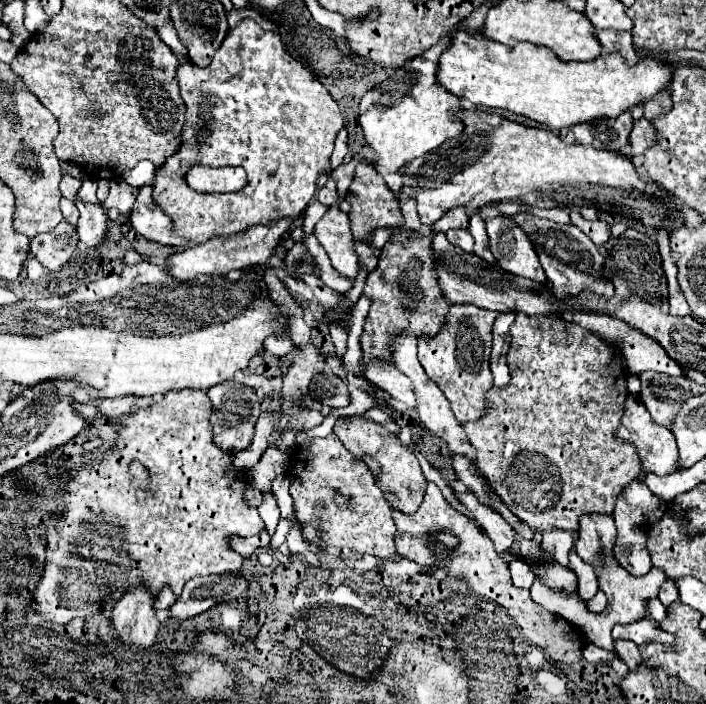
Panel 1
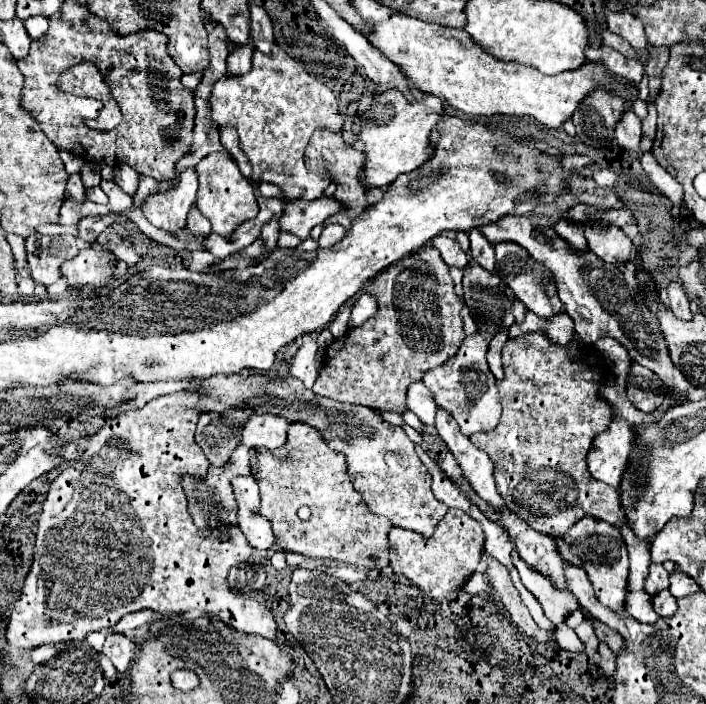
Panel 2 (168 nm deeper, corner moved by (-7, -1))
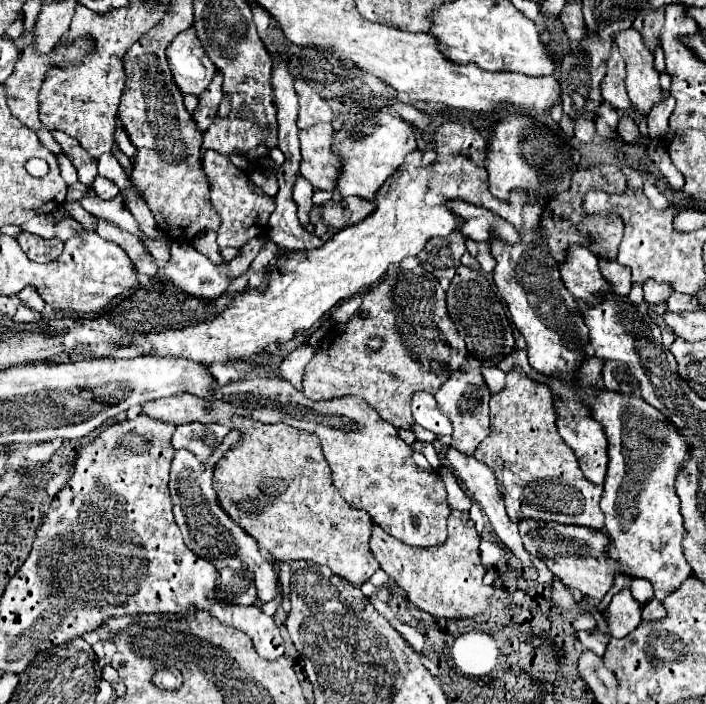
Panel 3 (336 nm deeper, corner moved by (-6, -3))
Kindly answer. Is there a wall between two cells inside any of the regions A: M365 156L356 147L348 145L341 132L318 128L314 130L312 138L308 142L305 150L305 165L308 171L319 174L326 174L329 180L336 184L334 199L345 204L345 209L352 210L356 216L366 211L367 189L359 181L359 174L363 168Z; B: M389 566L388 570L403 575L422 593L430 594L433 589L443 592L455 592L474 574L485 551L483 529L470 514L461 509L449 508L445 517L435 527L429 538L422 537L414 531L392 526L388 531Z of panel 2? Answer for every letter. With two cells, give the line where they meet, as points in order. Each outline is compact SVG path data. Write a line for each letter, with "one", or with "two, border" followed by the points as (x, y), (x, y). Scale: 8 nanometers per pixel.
A: one
B: one

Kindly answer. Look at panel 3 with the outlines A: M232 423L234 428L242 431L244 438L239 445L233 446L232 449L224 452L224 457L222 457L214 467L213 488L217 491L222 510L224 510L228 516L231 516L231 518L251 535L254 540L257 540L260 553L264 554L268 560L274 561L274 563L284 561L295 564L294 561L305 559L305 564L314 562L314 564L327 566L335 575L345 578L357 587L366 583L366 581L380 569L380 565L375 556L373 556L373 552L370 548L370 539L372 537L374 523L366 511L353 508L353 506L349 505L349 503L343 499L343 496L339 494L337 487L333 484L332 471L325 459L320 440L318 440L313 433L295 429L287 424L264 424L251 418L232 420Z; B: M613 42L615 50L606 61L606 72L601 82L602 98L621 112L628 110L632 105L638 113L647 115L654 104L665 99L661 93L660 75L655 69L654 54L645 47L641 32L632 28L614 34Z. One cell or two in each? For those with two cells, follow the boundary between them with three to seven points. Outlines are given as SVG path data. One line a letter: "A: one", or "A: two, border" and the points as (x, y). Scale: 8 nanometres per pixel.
A: one
B: two, border (614, 50), (624, 61), (624, 83), (626, 93), (632, 104)

